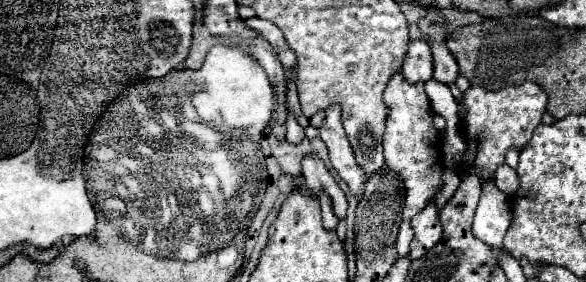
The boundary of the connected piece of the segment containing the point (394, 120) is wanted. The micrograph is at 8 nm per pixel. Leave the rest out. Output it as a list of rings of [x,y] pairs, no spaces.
[[[397,72],[387,88],[385,88],[385,104],[389,108],[389,120],[385,120],[383,132],[383,148],[385,148],[385,164],[393,170],[405,184],[405,206],[402,211],[402,222],[396,240],[398,259],[409,254],[410,243],[413,240],[411,218],[419,214],[425,204],[435,200],[435,194],[443,188],[441,174],[443,152],[441,152],[441,132],[433,126],[433,108],[425,94],[423,84],[411,84],[405,80],[401,72]]]

